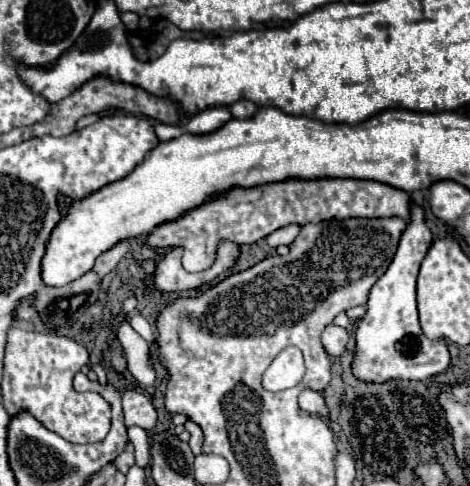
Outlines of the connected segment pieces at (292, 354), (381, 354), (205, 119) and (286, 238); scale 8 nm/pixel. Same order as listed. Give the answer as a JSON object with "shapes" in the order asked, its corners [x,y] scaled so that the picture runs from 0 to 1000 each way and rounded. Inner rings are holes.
{"shapes":[[[[609,714],[562,767],[557,792],[570,805],[617,800],[647,776],[647,739],[643,722],[630,714]]],[[[872,414],[872,455],[851,488],[847,516],[821,562],[787,595],[779,648],[757,677],[757,722],[749,767],[774,788],[821,788],[834,780],[911,780],[940,767],[957,747],[957,726],[945,702],[911,698],[889,669],[885,640],[885,570],[894,541],[919,500],[919,479],[906,467],[902,426]]],[[[447,220],[396,249],[387,270],[460,270],[468,253],[481,253],[489,245],[489,228],[481,220]]],[[[609,463],[609,467],[596,467],[596,471],[587,471],[583,479],[574,479],[574,484],[566,488],[566,496],[570,496],[574,508],[617,504],[621,492],[630,492],[630,484],[638,479],[638,471],[643,471],[638,463]]]]}

